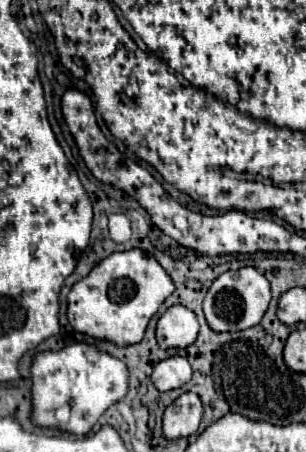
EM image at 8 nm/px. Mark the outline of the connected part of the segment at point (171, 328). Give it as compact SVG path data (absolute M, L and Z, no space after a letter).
M170 306L156 324L160 348L188 348L198 336L198 320L186 306Z

